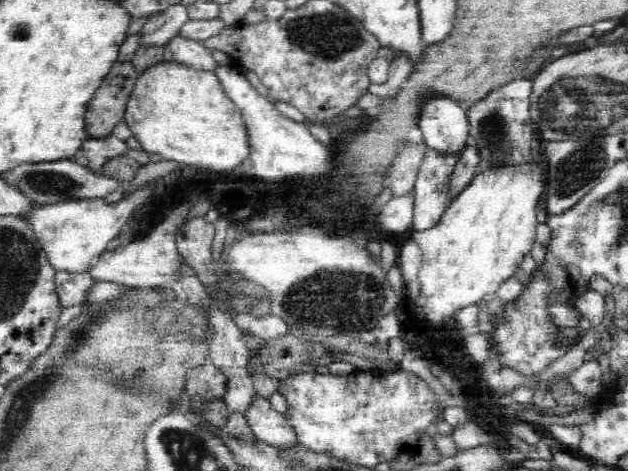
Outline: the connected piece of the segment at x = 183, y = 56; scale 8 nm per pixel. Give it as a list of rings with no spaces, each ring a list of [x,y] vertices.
[[[177,35],[165,47],[172,52],[173,60],[179,65],[212,73],[215,73],[215,69],[219,69],[220,65],[217,65],[211,52],[201,42],[186,41]]]

